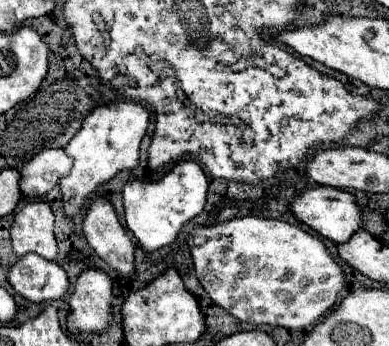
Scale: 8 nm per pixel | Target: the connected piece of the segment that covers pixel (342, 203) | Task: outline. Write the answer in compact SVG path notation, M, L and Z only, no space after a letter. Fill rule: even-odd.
M314 184L310 188L306 188L304 192L300 192L292 204L290 204L290 210L292 214L306 226L310 226L314 232L322 234L324 238L336 242L336 244L342 244L342 242L348 242L348 238L358 230L362 228L362 214L360 214L360 208L356 206L356 200L350 192L344 192L342 188L330 188L330 186L320 186L320 184Z

